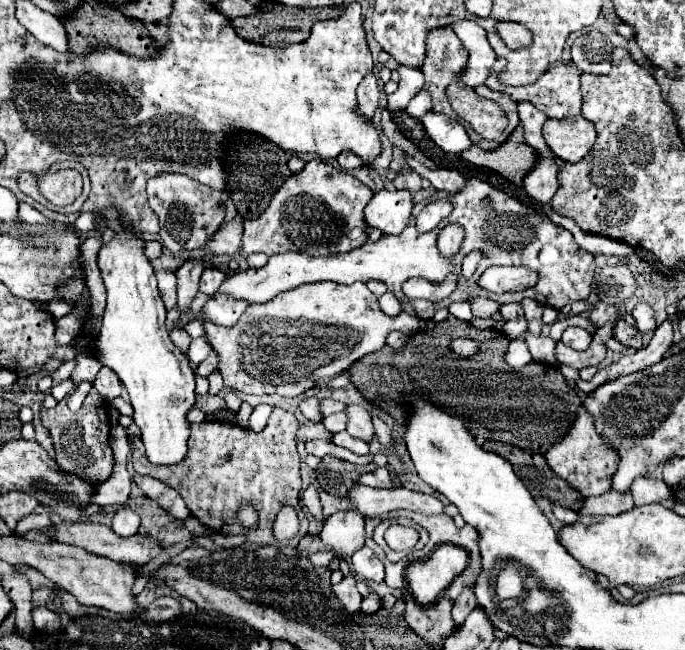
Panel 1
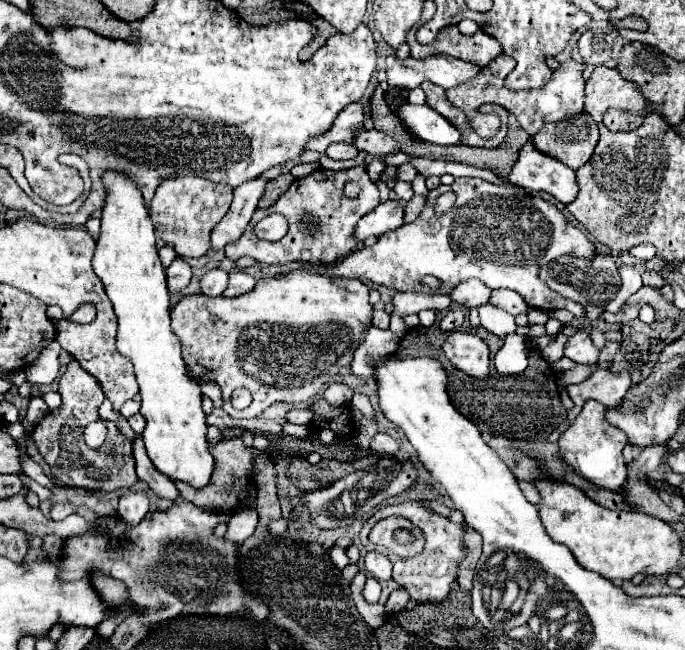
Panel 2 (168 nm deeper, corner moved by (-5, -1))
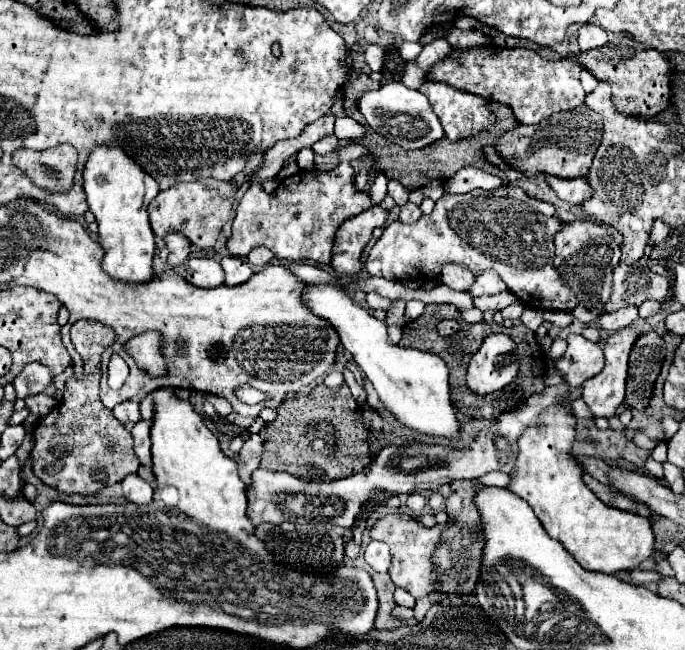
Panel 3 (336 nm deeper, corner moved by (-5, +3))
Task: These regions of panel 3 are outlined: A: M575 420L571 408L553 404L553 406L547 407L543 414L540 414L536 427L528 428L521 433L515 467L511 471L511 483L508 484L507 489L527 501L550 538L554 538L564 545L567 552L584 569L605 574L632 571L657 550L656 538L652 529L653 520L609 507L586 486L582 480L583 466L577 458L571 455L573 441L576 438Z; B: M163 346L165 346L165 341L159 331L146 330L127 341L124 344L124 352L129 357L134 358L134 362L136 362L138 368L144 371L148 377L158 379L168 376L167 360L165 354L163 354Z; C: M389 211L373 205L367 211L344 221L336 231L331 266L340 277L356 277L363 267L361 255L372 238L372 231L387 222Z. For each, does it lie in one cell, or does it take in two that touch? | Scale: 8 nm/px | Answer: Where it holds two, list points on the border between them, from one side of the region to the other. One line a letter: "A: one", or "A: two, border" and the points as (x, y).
A: one
B: one
C: one

